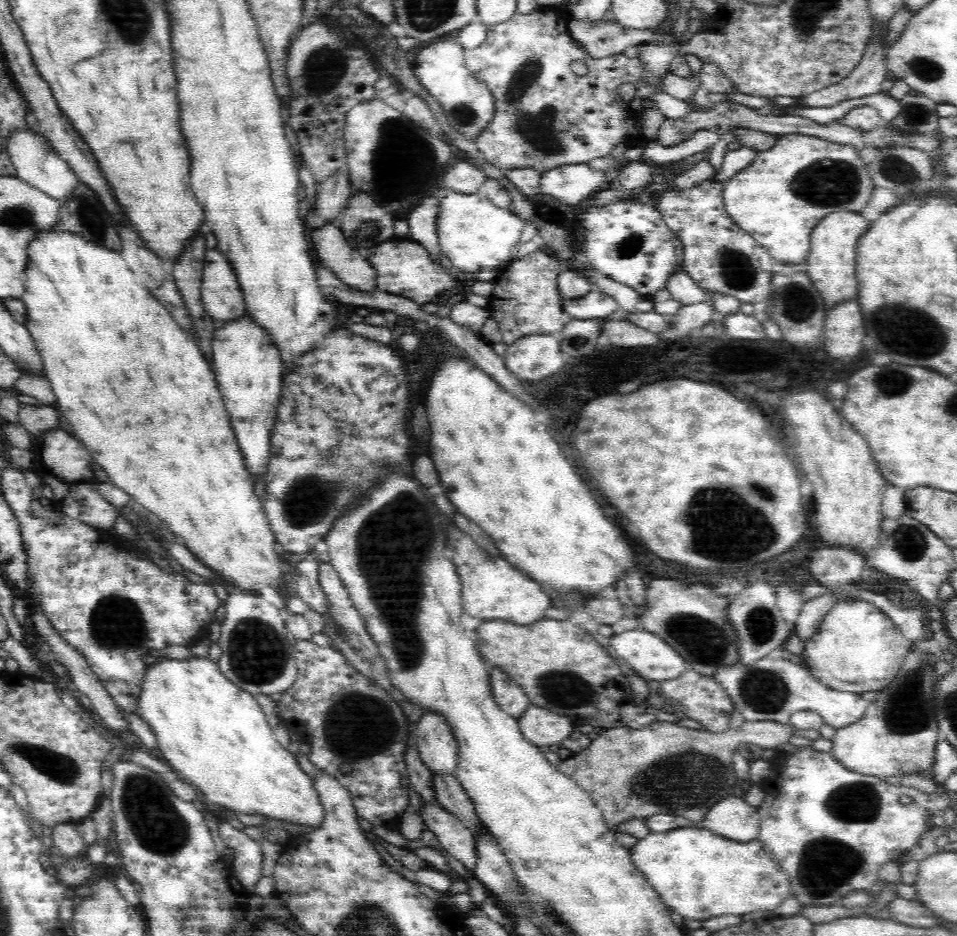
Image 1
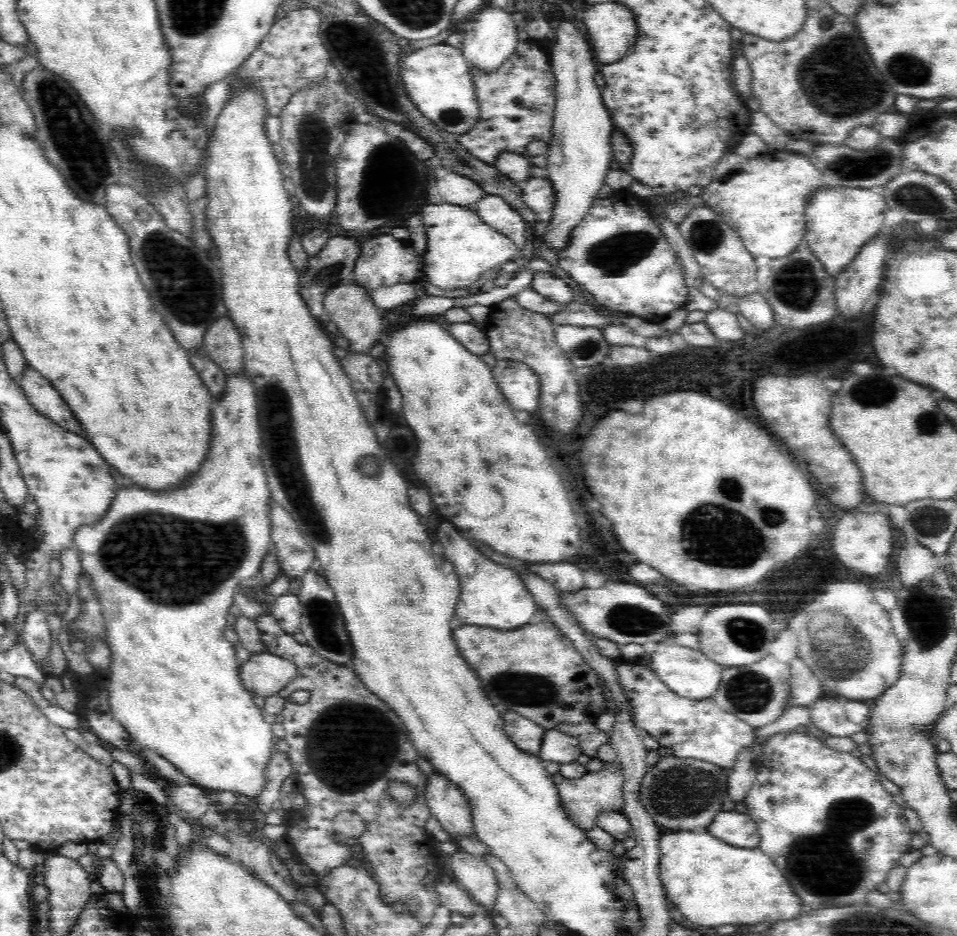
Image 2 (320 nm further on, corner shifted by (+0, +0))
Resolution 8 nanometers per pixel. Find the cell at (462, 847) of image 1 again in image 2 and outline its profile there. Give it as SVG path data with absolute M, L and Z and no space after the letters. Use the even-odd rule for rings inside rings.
M456 851L450 856L450 863L452 879L467 890L481 909L494 910L498 899L498 880L484 858Z

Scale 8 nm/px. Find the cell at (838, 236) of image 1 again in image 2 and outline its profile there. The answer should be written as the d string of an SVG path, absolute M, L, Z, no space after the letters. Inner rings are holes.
M829 186L814 191L812 199L805 204L807 231L804 243L824 265L826 273L836 276L880 233L886 208L885 197L876 189Z

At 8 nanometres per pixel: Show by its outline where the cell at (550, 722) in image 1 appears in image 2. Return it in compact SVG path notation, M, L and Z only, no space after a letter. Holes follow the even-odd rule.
M556 728L546 729L543 733L540 753L544 760L551 760L559 764L577 762L578 756L584 753L582 745L577 738Z

